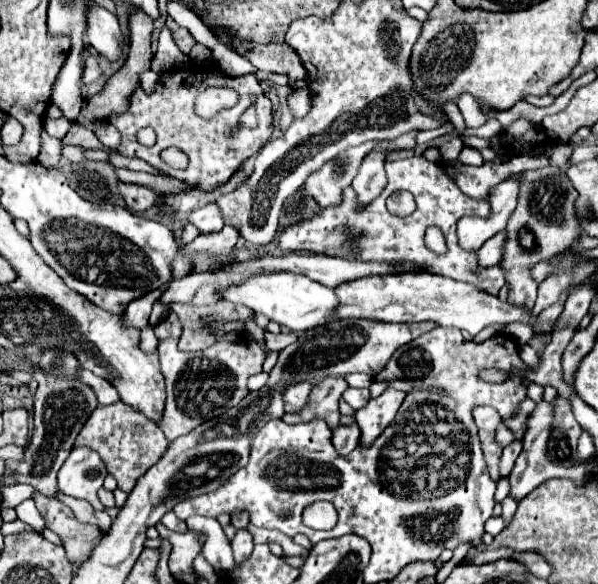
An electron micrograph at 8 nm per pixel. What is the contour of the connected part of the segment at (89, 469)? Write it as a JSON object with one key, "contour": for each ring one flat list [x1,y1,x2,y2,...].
{"contour":[[75,447,57,475,57,487,65,495,85,499,97,511,105,507,97,497,97,491,103,485,107,469,99,455,89,447]]}

